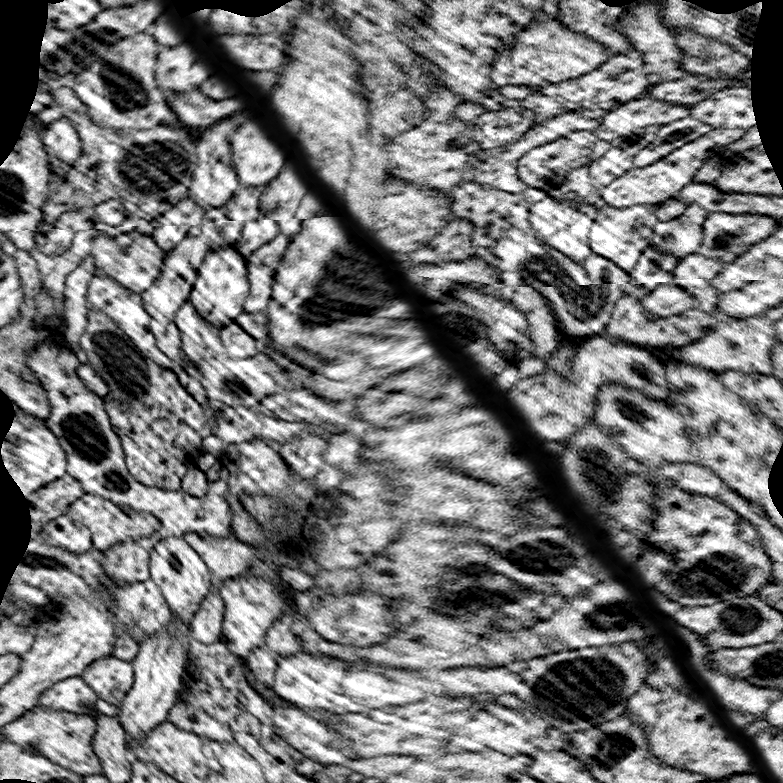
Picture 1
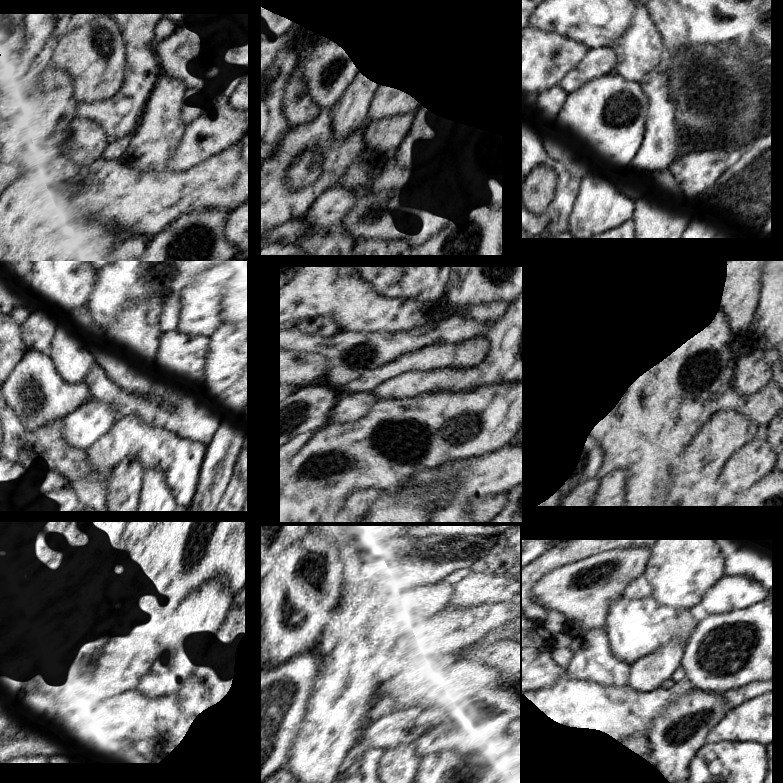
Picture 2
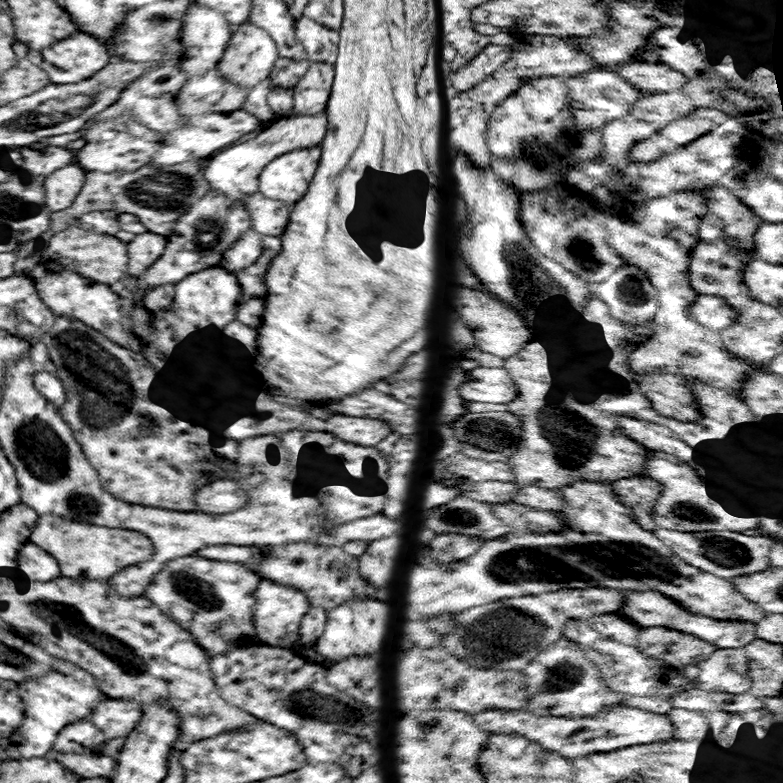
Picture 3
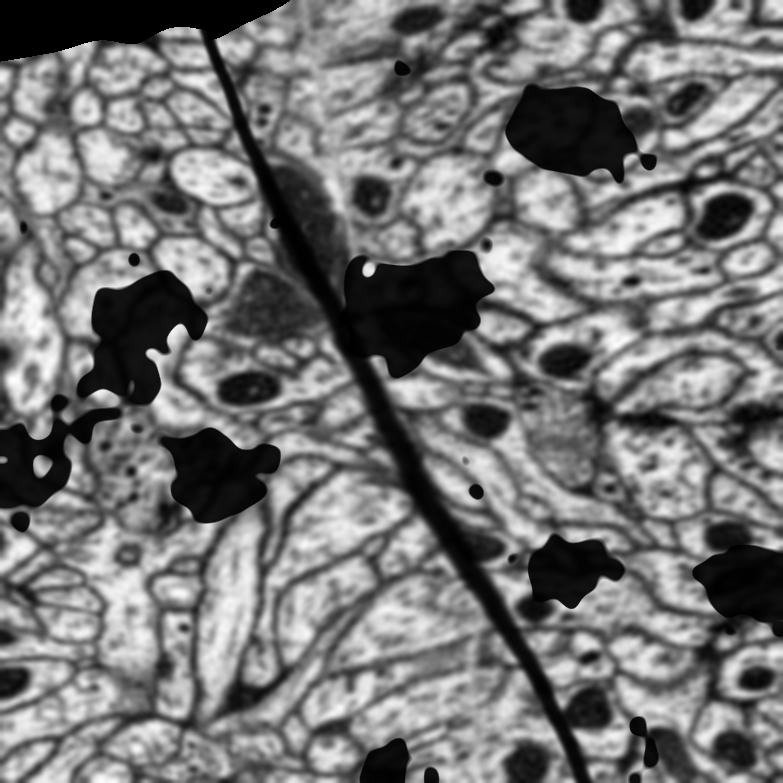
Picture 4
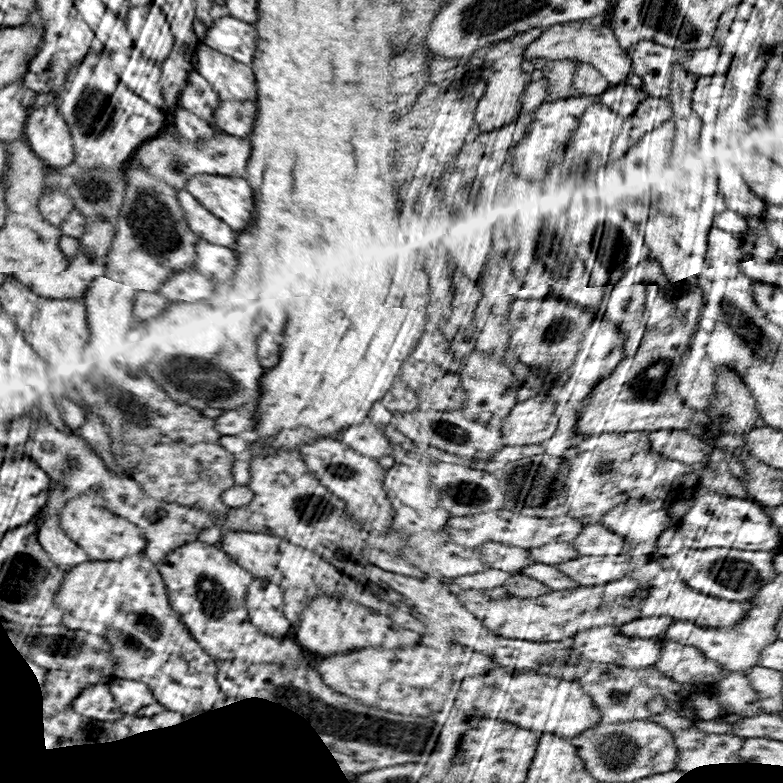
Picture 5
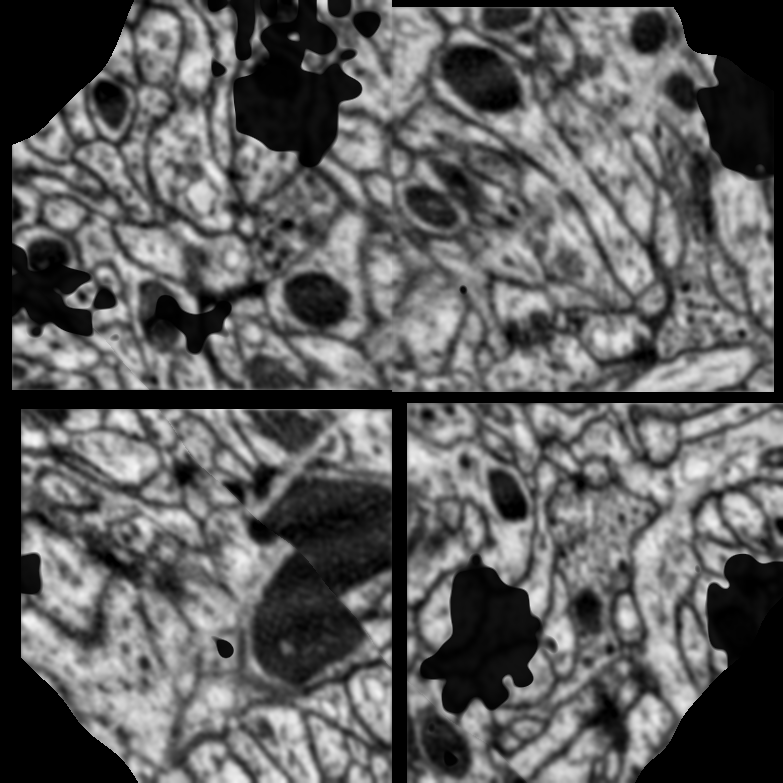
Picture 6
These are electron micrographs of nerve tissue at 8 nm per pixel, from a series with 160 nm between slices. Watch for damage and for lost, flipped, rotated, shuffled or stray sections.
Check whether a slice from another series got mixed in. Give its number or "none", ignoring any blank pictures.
none

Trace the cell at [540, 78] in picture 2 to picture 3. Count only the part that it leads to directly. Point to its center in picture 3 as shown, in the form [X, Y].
[316, 89]

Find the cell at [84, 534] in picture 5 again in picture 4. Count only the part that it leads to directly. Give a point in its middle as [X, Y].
[80, 598]

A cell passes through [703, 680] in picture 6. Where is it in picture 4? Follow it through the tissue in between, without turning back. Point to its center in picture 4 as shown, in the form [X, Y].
[49, 527]

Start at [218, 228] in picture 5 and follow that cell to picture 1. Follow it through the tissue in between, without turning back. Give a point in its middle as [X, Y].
[243, 207]

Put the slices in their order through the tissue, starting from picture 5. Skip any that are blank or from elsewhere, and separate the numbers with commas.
5, 3, 1, 6, 4, 2

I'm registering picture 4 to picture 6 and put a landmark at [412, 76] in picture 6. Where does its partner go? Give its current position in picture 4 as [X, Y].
[598, 608]

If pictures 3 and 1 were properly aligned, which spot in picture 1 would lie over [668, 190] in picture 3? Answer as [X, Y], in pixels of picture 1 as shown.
[644, 190]

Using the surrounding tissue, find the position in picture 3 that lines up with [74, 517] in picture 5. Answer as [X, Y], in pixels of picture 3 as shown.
[50, 519]

